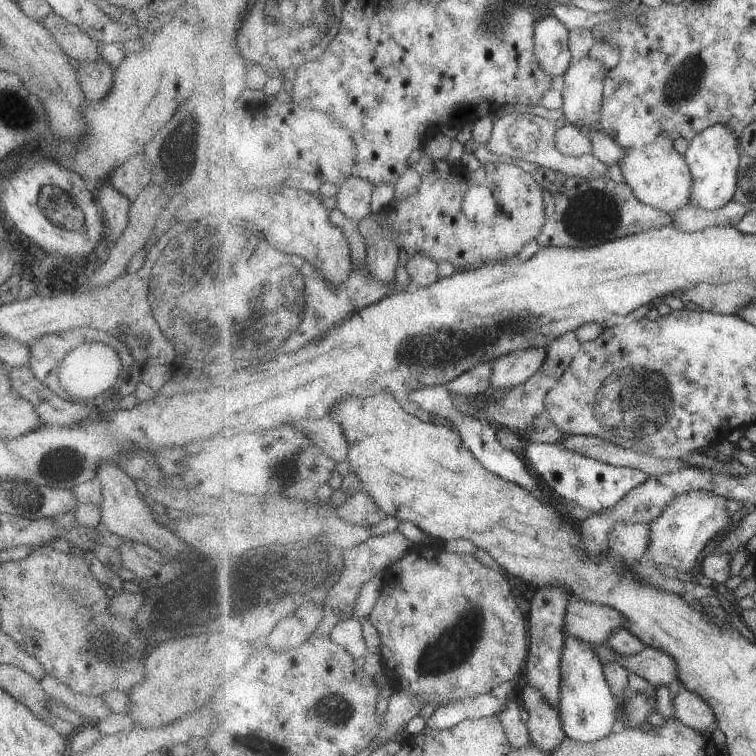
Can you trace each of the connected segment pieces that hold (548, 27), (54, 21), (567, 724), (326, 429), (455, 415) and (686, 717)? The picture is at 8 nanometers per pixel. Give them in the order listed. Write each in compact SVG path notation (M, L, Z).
M543 13L542 19L536 23L535 56L542 69L553 78L565 76L572 62L572 50L570 49L570 30L553 13Z
M53 12L40 18L38 22L41 23L45 30L49 31L49 34L67 56L74 58L79 63L95 59L103 61L97 48L98 42L91 40L91 37L88 37L73 23L68 23Z
M566 632L564 635L566 645L562 658L561 696L558 704L562 727L571 738L579 742L592 743L616 732L619 728L620 706L606 679L604 664L596 653L597 646L569 637Z
M303 419L293 426L302 430L310 439L317 443L335 462L348 460L349 443L342 426L337 422L318 419Z
M444 385L428 386L421 390L413 390L409 394L409 400L415 402L420 408L429 413L437 414L439 417L446 418L457 426L463 413L459 412L451 400L451 394L447 392Z
M681 686L674 700L675 718L695 730L711 731L718 726L712 706L696 692Z

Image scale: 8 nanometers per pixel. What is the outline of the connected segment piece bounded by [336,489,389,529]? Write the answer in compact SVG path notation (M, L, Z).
M358 490L351 495L340 507L336 508L336 515L352 525L361 525L365 529L379 524L389 516L366 490Z

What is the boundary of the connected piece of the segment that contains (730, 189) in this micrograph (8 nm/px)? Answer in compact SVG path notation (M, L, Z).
M713 125L700 132L690 143L685 156L692 170L691 203L696 207L716 211L735 198L740 181L741 146L739 135L727 125Z

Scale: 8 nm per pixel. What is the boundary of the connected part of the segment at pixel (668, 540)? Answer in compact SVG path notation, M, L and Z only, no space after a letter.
M691 491L679 495L664 510L661 517L649 523L652 537L648 550L655 566L668 573L687 577L688 570L699 562L705 544L713 539L717 532L727 528L730 516L725 506L727 506L725 497L705 491Z

